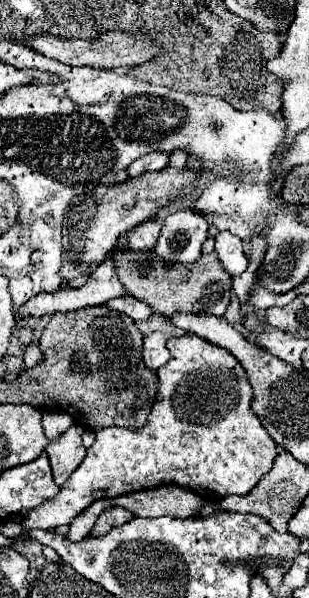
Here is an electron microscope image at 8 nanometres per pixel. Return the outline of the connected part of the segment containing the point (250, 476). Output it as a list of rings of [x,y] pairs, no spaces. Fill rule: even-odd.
[[[195,334],[171,338],[167,348],[171,358],[157,370],[157,402],[143,428],[127,430],[111,426],[99,430],[89,450],[81,444],[85,430],[67,430],[59,442],[51,442],[45,448],[55,484],[61,486],[69,480],[55,498],[27,514],[23,520],[25,528],[49,530],[71,524],[75,516],[99,498],[115,498],[167,484],[179,484],[207,502],[219,502],[231,494],[243,496],[251,492],[261,476],[271,470],[277,458],[277,444],[249,406],[253,390],[241,364],[227,350]]]

